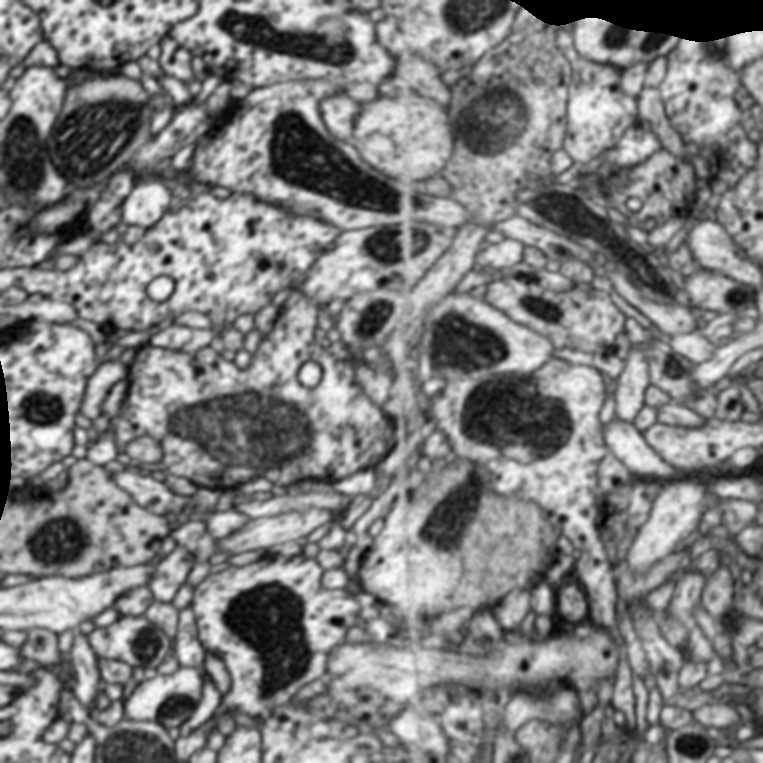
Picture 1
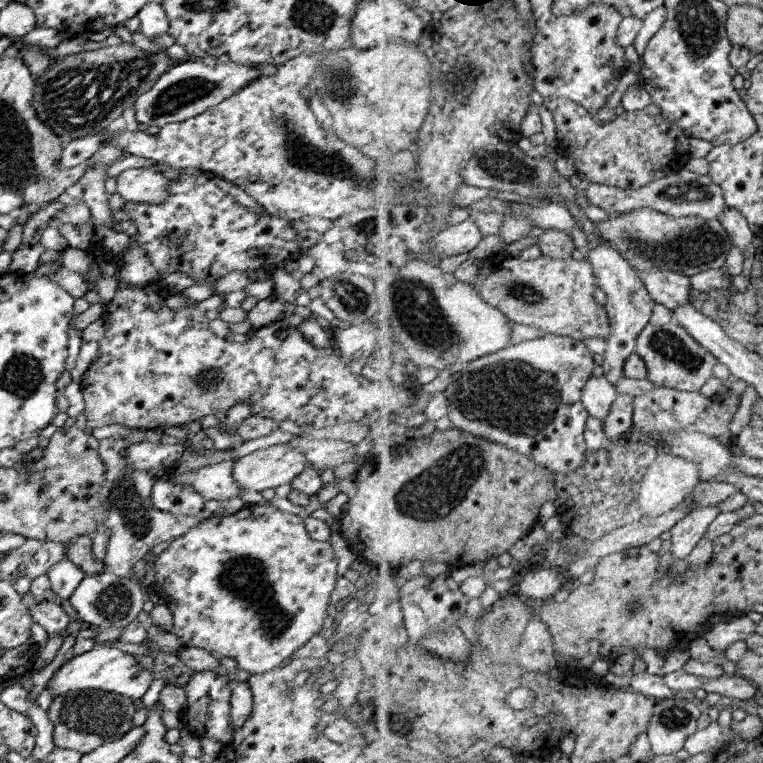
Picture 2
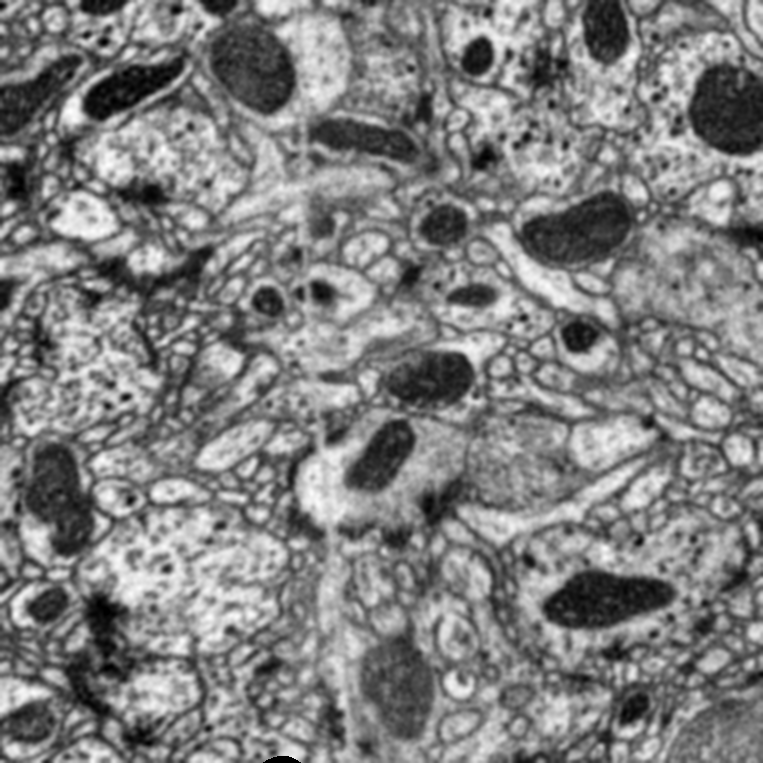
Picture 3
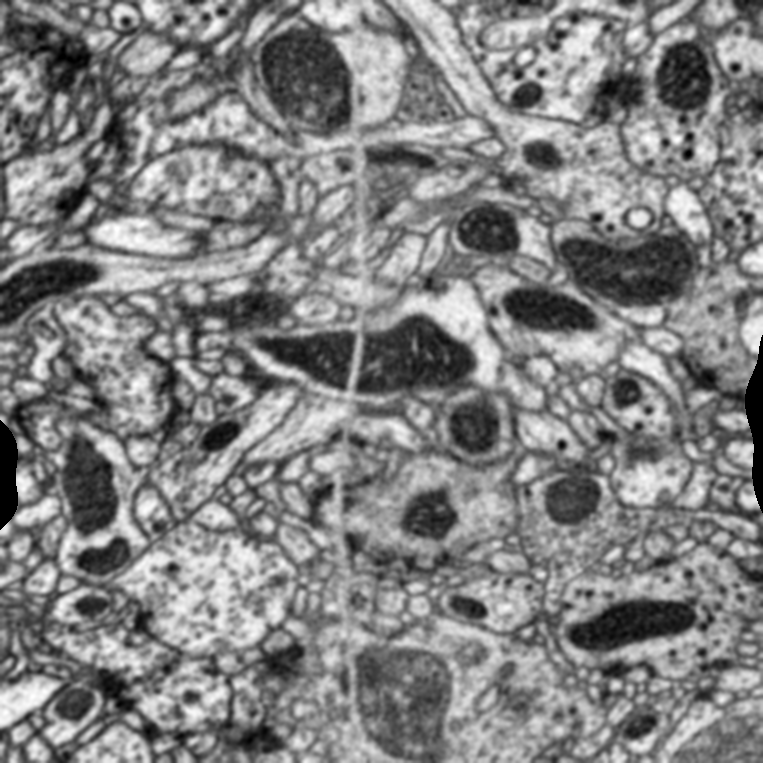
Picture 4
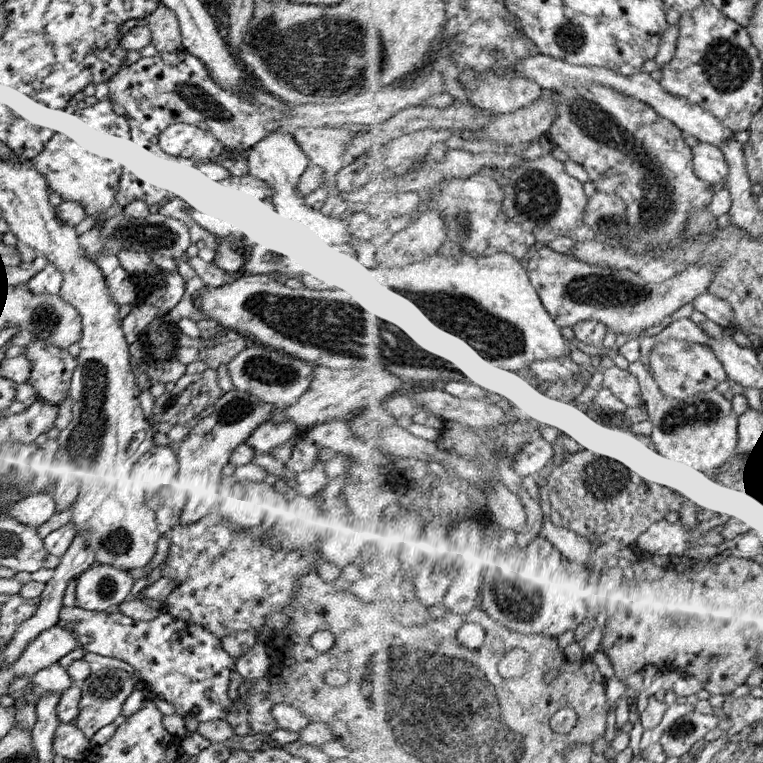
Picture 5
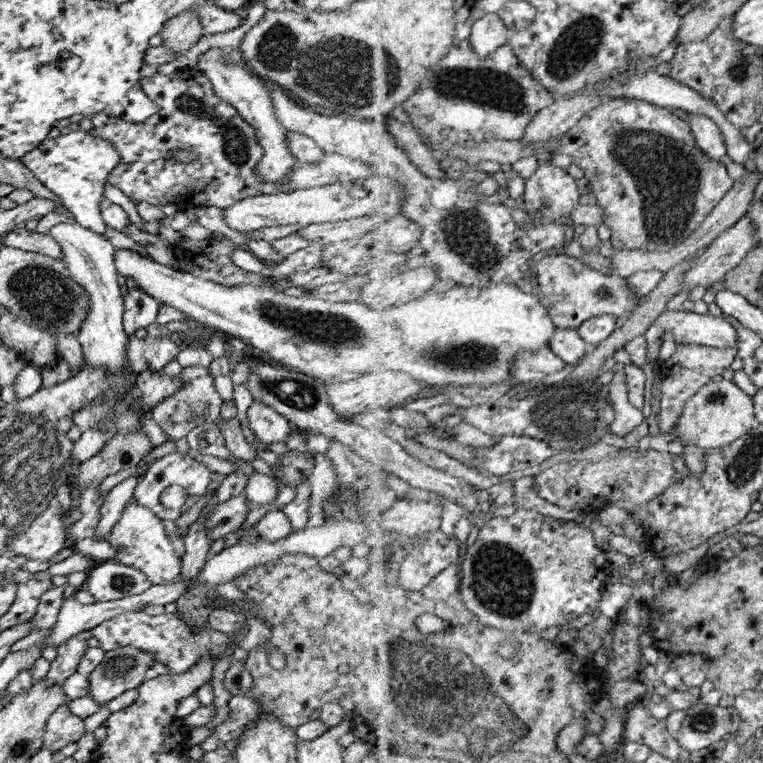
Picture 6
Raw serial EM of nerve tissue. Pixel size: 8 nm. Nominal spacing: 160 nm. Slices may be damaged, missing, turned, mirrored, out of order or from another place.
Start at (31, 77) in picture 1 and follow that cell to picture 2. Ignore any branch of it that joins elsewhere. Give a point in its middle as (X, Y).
(2, 142)

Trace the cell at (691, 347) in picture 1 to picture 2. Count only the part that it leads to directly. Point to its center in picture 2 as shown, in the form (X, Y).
(745, 365)

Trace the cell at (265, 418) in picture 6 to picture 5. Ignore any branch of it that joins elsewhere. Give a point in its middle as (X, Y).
(275, 430)

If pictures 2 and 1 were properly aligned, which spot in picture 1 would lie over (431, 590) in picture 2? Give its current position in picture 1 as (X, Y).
(464, 629)

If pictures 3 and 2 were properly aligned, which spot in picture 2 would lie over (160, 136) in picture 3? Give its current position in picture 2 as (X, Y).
(241, 131)

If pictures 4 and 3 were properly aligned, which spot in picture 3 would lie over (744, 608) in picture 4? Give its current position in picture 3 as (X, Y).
(735, 577)

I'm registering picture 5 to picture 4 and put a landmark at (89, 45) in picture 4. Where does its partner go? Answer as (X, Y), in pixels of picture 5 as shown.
(102, 20)

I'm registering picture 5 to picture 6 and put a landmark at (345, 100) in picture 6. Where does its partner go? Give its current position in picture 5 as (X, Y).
(333, 80)

